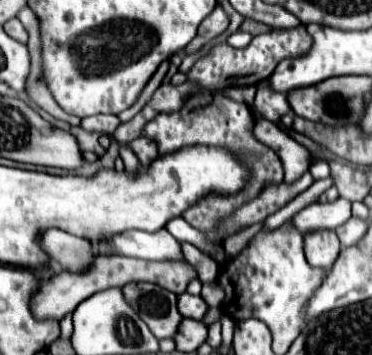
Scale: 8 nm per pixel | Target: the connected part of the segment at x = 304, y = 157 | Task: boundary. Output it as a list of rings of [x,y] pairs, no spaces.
[[[258,120],[258,126],[254,128],[254,136],[260,142],[266,142],[266,146],[274,148],[274,152],[282,158],[286,182],[294,182],[294,178],[298,178],[298,174],[304,174],[310,168],[312,154],[274,122]]]

